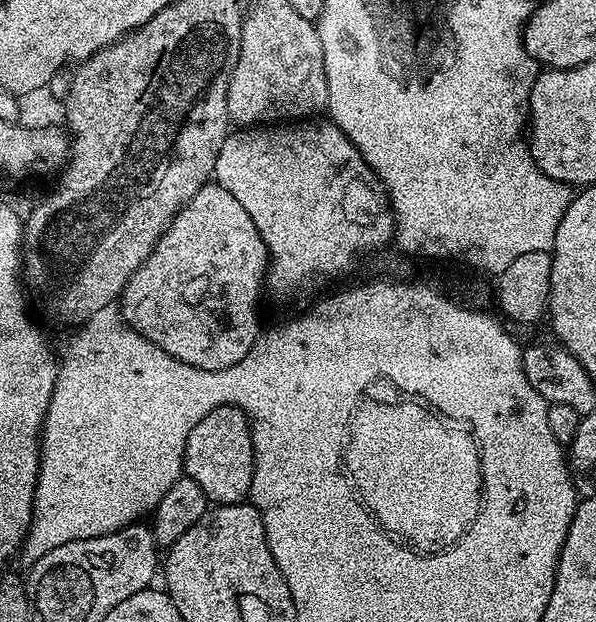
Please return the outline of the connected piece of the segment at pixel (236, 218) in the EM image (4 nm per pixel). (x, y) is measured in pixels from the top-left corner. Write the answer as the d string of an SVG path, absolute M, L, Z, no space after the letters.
M209 184L176 213L150 256L130 276L118 299L120 313L132 329L182 364L199 370L225 370L238 364L262 333L256 309L260 293L266 290L269 265L268 249L258 228L254 228L250 212L226 188Z

